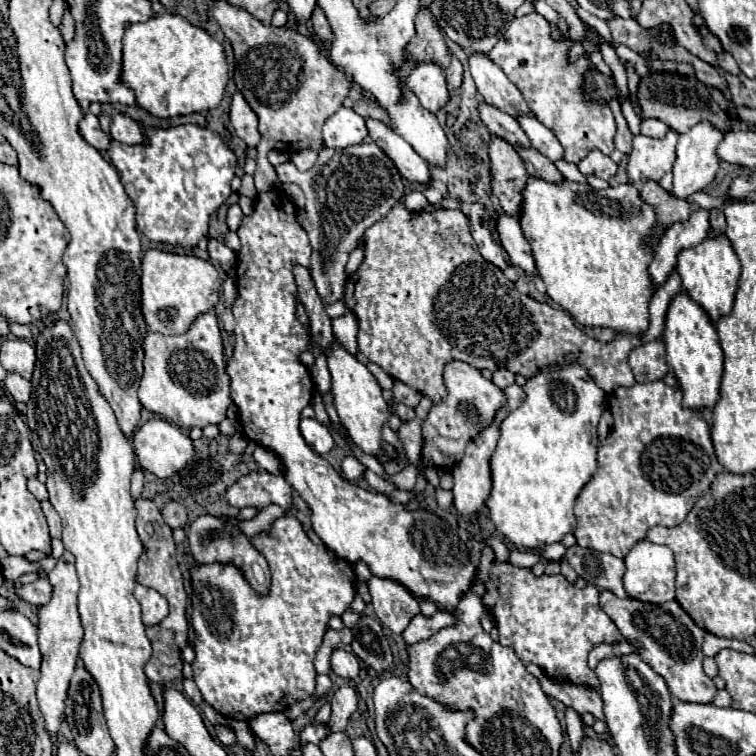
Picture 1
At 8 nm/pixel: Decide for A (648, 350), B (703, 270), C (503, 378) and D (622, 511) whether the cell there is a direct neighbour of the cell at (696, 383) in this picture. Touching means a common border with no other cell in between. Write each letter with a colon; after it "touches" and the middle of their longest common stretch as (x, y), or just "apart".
A: touches (665, 354)
B: touches (700, 306)
C: apart
D: touches (682, 399)

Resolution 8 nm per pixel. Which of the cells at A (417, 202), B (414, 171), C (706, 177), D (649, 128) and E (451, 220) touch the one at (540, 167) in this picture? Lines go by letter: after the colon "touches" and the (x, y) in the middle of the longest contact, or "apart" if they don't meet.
A: apart
B: apart
C: apart
D: apart
E: apart

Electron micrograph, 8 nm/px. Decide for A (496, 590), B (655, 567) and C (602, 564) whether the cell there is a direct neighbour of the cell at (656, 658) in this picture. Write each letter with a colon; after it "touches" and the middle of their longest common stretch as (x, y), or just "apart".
A: touches (608, 617)
B: touches (651, 602)
C: touches (611, 591)

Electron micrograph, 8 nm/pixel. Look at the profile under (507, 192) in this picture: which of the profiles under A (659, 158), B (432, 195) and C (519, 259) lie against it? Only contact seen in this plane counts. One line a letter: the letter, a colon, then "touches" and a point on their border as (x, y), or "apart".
A: apart
B: apart
C: touches (510, 216)

